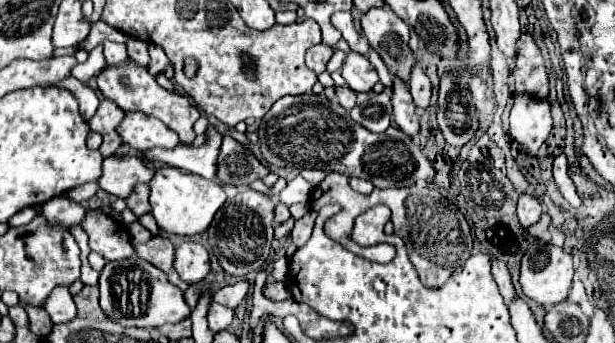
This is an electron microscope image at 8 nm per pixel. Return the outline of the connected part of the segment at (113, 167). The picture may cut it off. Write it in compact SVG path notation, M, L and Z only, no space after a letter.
M111 155L103 159L103 173L97 183L99 189L125 199L137 183L149 183L153 173L133 155Z

